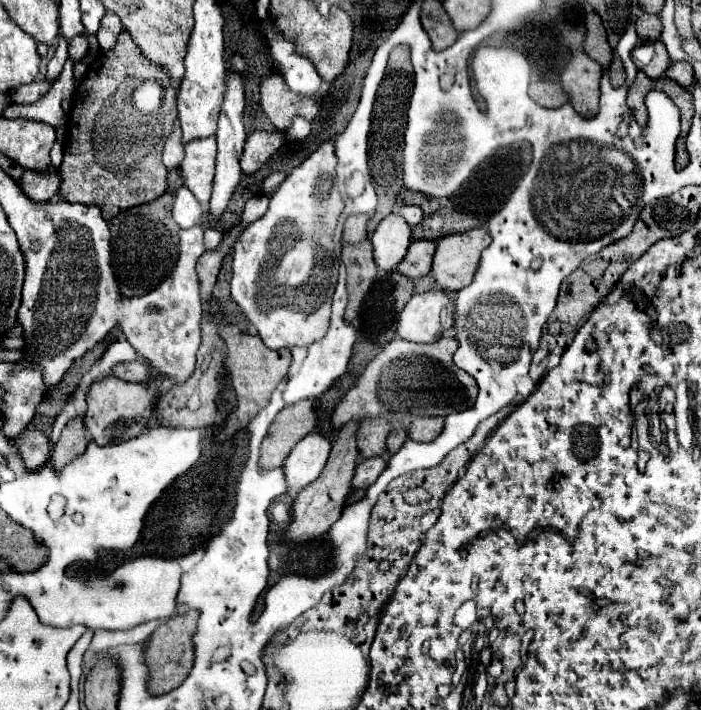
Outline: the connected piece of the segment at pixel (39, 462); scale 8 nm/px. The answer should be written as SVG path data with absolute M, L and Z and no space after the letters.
M32 429L32 431L24 431L14 445L20 449L20 455L24 459L24 465L28 469L38 469L42 467L48 457L50 457L50 449L48 449L48 439L42 435L42 431Z

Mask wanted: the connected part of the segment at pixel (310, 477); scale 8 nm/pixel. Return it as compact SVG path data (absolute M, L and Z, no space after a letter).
M318 431L308 433L302 441L296 443L296 447L284 461L284 471L292 497L306 485L310 485L314 479L318 479L318 475L326 465L328 455L330 455L330 441Z

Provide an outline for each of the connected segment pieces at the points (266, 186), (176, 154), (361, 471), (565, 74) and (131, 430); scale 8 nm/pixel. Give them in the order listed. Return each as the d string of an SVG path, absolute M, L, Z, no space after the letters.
M283 172L271 173L262 184L262 194L265 196L272 194L285 178L286 175Z
M176 121L174 127L172 127L172 133L170 133L170 137L166 139L166 145L164 145L164 165L168 169L174 169L182 163L182 159L184 159L182 131L180 131L180 123Z
M372 457L372 459L364 459L358 467L356 467L356 475L352 479L352 485L356 489L368 489L378 477L380 473L386 469L386 459L384 457Z
M576 53L562 71L562 87L570 95L570 103L584 119L596 117L600 99L602 67L586 53Z
M156 373L150 385L126 383L118 377L104 377L102 381L92 383L86 397L88 409L84 415L84 427L88 431L88 439L96 441L98 445L110 445L110 443L122 443L138 437L152 419L154 397L160 383L162 383L162 377Z

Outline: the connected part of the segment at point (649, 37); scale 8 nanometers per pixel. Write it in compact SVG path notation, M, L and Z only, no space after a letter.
M644 13L638 21L636 21L636 33L642 41L658 41L660 39L660 31L662 31L662 23L658 15L648 15Z

